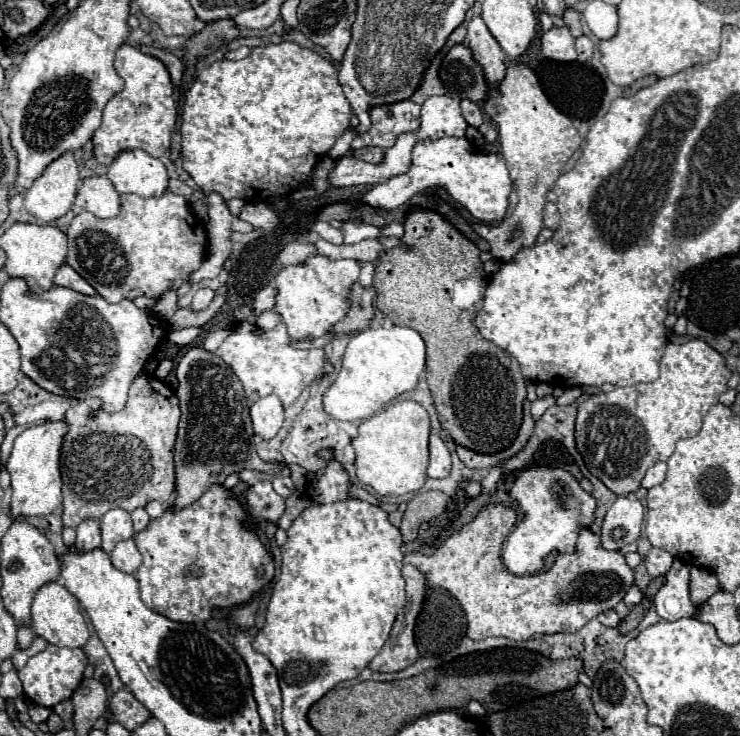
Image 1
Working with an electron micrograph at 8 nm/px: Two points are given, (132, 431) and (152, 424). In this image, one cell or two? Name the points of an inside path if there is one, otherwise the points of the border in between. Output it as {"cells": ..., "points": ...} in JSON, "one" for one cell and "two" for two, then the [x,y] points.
{"cells":"one","points":[[142,429]]}

